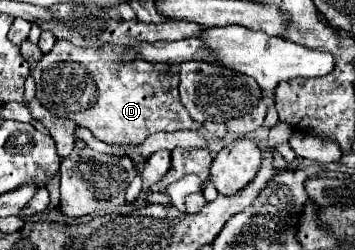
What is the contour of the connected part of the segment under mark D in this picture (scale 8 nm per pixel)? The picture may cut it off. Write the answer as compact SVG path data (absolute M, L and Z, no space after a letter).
M66 39L56 41L54 49L44 53L30 71L36 81L38 101L54 115L68 117L76 125L90 129L96 139L116 145L140 145L158 131L200 127L180 103L174 65L150 63L142 57L122 61L124 55L126 45L106 43L100 47L76 47Z

